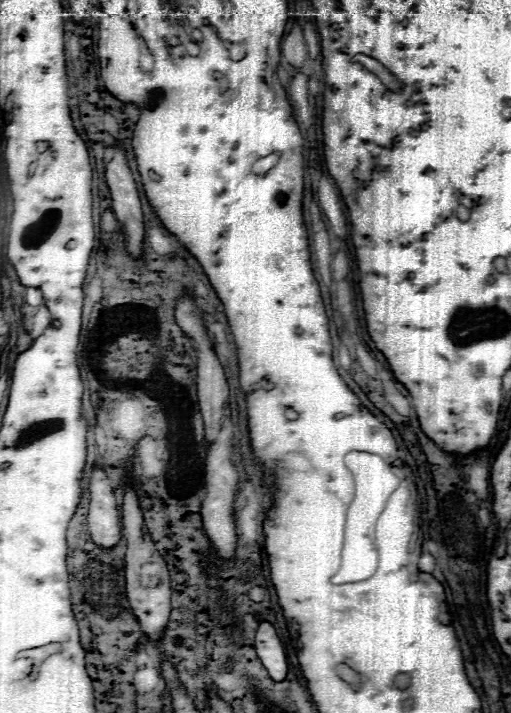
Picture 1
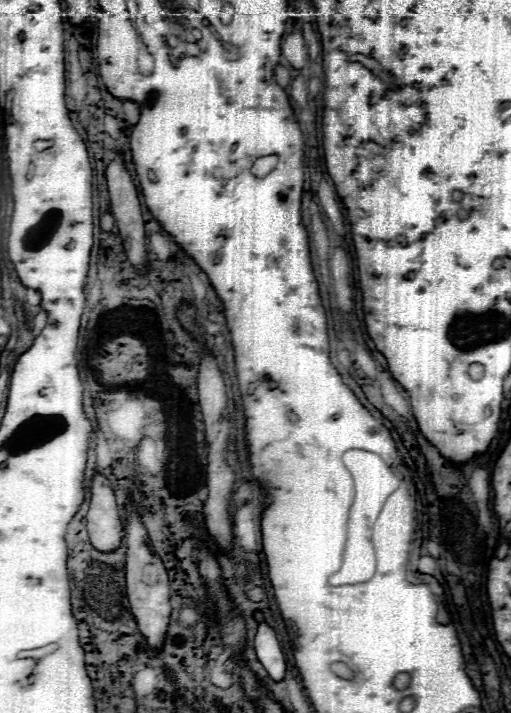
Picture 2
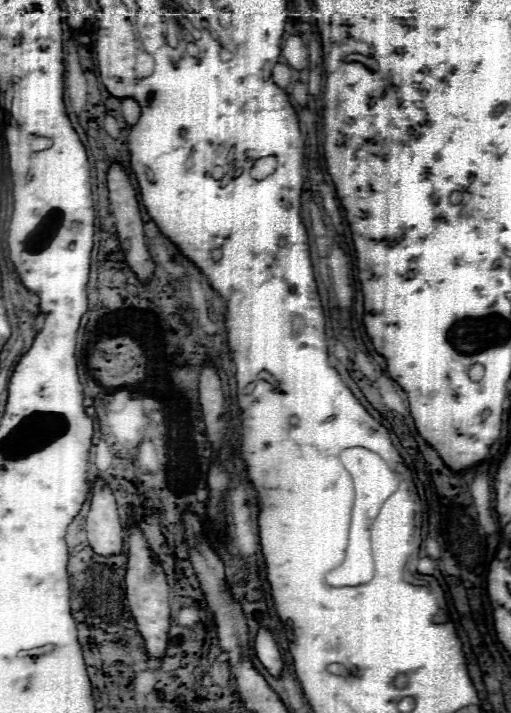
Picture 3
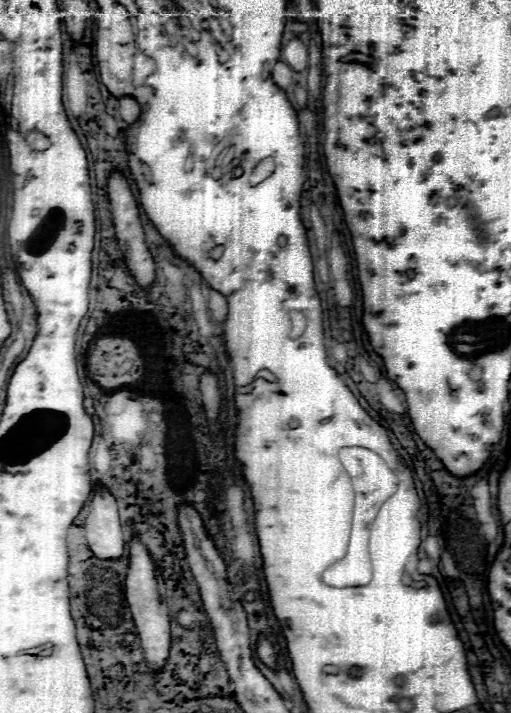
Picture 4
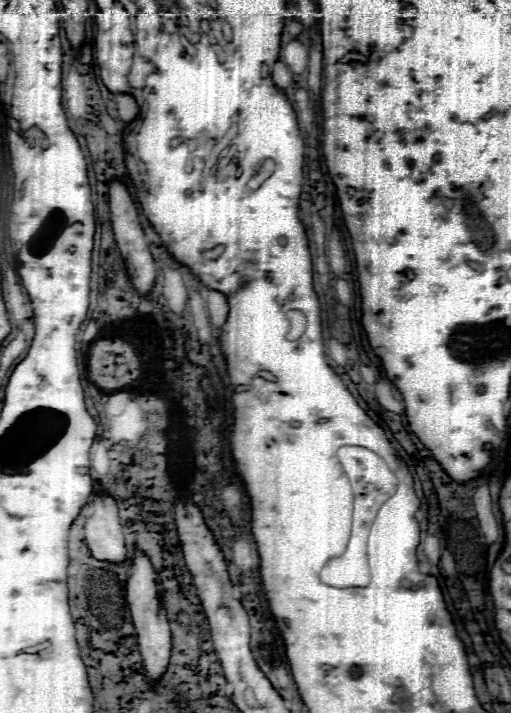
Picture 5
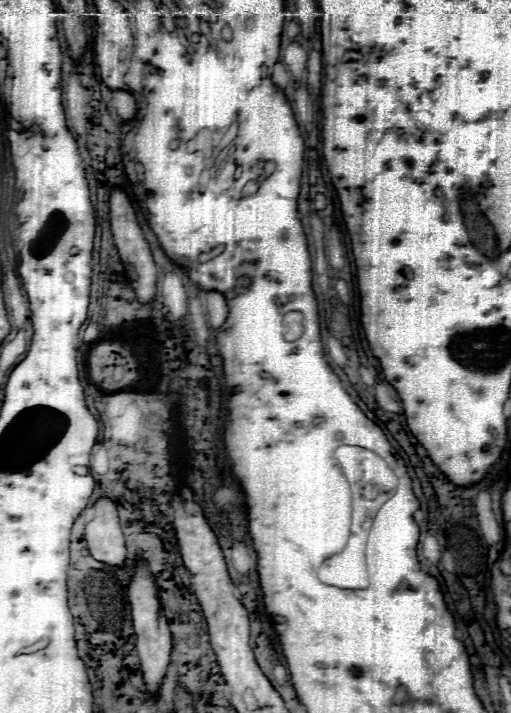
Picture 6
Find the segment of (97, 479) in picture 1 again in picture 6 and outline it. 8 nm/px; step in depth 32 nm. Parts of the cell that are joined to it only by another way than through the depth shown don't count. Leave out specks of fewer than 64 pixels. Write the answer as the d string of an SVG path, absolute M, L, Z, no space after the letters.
M100 498L94 504L94 510L94 520L86 524L86 540L90 554L98 562L104 562L108 566L124 566L128 552L114 502L108 498Z

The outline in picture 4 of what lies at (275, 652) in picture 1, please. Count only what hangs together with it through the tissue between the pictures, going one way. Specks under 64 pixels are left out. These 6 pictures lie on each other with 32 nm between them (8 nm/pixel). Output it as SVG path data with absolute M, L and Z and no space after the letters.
M260 638L260 642L258 642L258 656L266 666L276 668L276 654L274 654L272 644L266 638Z

